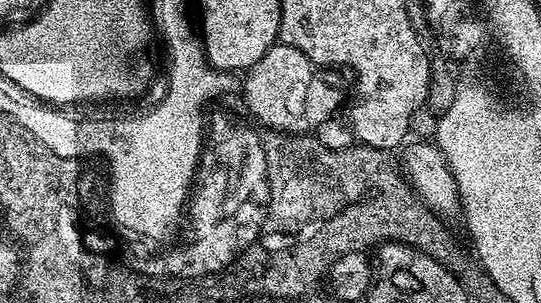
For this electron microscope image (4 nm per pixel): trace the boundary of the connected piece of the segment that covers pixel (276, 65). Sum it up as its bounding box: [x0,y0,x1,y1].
[244,43,315,134]

